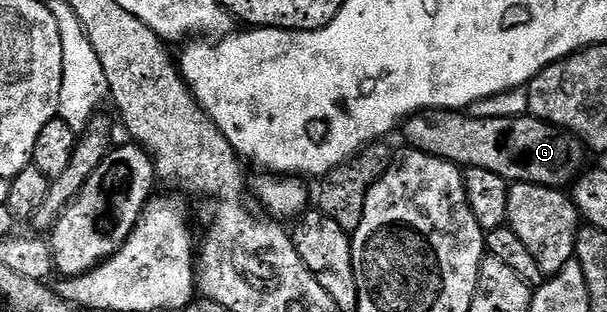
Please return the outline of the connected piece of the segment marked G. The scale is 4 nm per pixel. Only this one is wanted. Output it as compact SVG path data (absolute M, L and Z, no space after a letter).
M460 110L421 112L403 125L413 149L465 168L490 170L503 180L567 189L585 171L585 145L571 132L527 114L506 118L474 118Z

